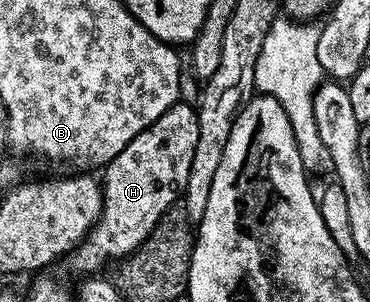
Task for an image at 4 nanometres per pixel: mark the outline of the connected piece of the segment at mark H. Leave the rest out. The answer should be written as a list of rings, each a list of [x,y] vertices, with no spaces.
[[[178,102],[162,118],[158,118],[146,130],[137,136],[103,169],[102,187],[104,189],[104,205],[95,226],[88,236],[70,253],[72,268],[84,274],[96,274],[99,268],[108,263],[119,262],[129,256],[158,226],[162,214],[168,207],[181,199],[182,189],[186,186],[186,178],[190,178],[190,162],[194,162],[194,146],[198,146],[198,118],[193,105]]]

